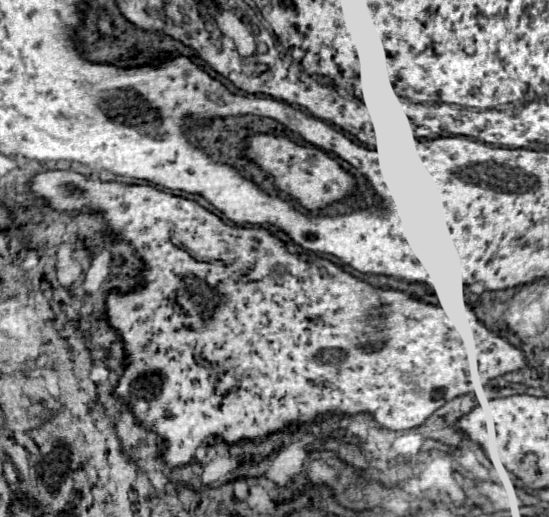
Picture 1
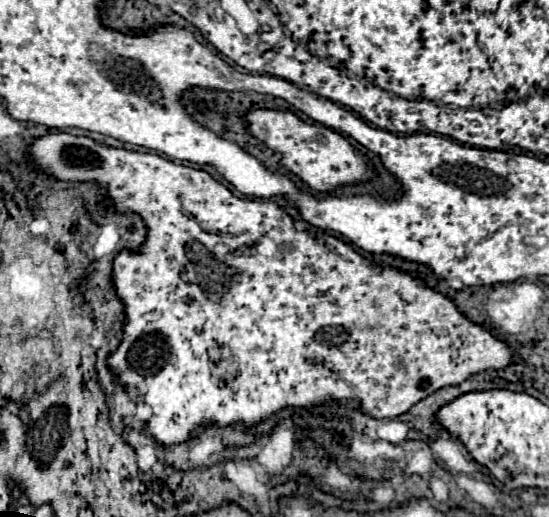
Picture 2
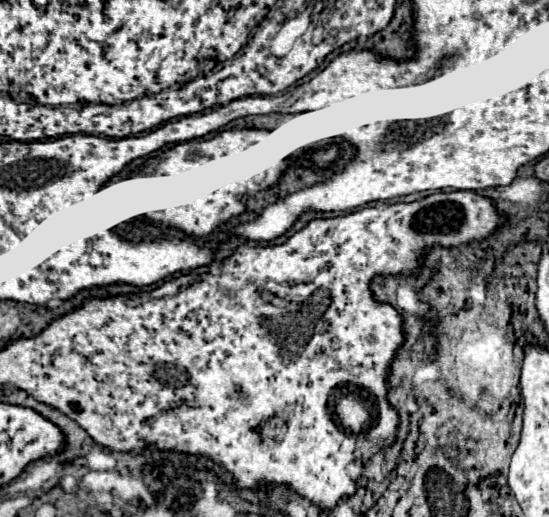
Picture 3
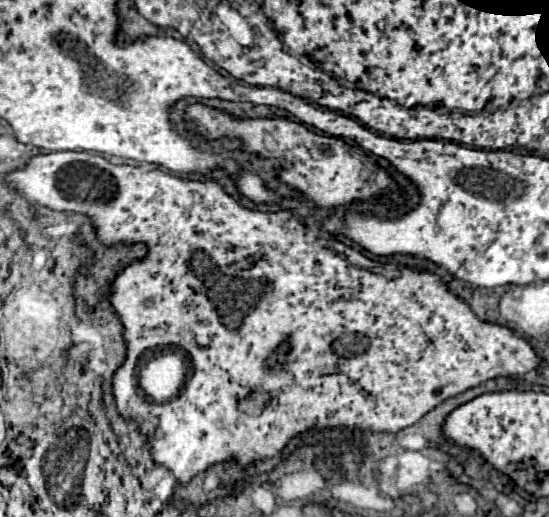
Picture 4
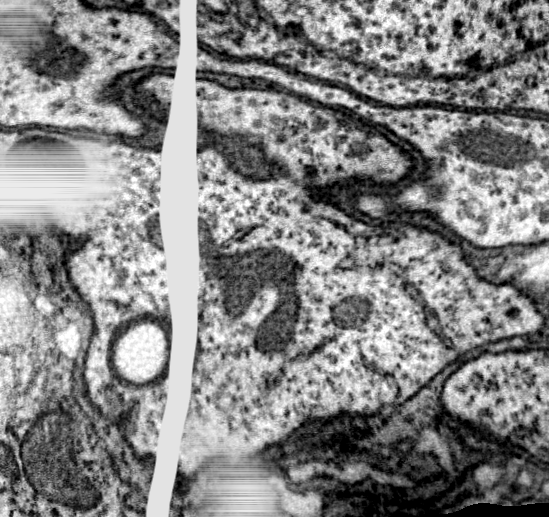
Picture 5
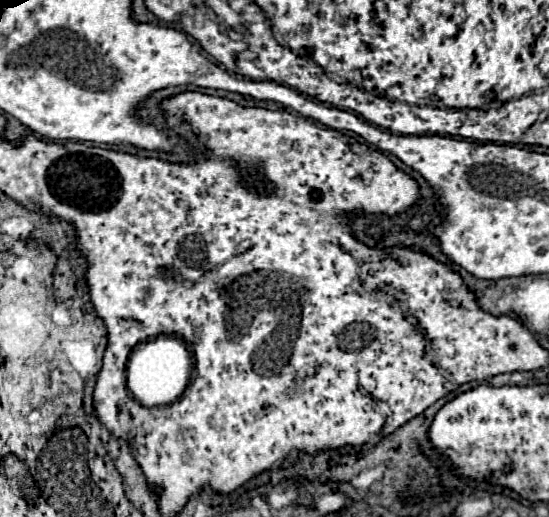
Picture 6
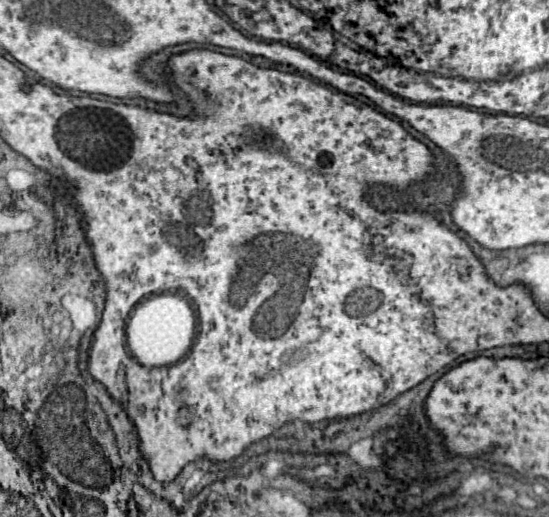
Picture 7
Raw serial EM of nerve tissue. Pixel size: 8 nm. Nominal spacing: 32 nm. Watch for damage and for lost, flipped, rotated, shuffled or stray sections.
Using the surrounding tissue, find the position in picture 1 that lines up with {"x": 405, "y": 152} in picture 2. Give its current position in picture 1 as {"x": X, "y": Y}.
{"x": 431, "y": 154}

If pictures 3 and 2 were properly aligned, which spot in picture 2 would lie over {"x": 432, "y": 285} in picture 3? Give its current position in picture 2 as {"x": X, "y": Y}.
{"x": 80, "y": 223}

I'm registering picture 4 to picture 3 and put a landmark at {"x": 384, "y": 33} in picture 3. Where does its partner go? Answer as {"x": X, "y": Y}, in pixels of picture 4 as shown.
{"x": 140, "y": 24}

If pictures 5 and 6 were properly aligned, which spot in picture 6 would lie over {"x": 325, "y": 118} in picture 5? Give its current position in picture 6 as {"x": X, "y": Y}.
{"x": 333, "y": 144}

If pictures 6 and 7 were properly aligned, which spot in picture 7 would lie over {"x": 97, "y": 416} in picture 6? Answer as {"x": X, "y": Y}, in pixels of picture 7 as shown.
{"x": 98, "y": 373}

